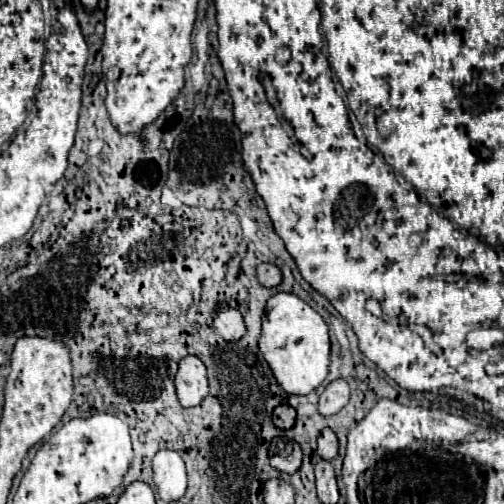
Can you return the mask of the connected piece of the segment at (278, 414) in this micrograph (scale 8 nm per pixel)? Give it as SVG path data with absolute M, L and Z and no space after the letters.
M278 405L272 413L272 421L278 429L290 429L294 427L294 421L296 421L296 411L294 407L290 405Z

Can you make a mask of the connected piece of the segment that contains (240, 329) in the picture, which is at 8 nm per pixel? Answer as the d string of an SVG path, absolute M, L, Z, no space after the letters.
M220 305L214 313L214 329L226 341L238 341L246 333L246 325L242 321L240 311L230 309L228 305Z

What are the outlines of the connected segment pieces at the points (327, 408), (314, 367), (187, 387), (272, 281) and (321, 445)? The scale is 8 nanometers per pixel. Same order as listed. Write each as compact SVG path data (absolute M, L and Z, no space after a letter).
M336 379L320 395L318 411L324 417L334 415L334 413L338 413L348 403L348 399L350 399L350 387L348 387L348 383L344 379Z
M276 293L268 299L258 345L280 389L288 395L308 395L328 377L328 367L330 367L328 325L298 295Z
M194 355L184 357L178 365L174 383L176 383L176 393L178 393L182 407L198 405L208 395L206 365Z
M262 263L256 269L256 277L264 287L278 287L282 283L282 271L272 263Z
M328 427L322 429L322 433L318 437L318 455L322 459L334 459L338 455L338 437Z

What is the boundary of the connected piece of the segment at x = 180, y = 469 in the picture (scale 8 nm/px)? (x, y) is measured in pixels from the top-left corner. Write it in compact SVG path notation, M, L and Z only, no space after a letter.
M164 449L156 453L154 485L164 501L176 501L186 493L186 467L176 451Z

